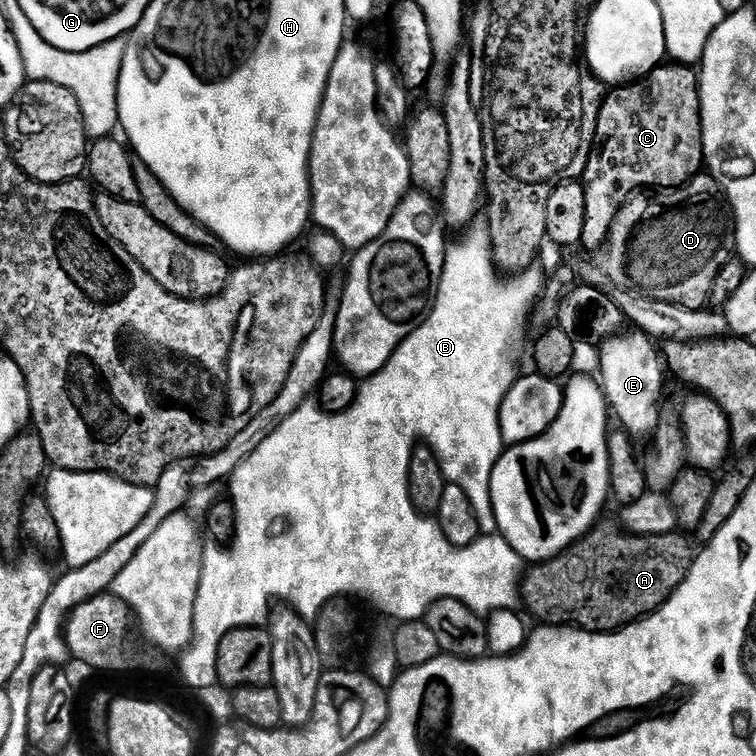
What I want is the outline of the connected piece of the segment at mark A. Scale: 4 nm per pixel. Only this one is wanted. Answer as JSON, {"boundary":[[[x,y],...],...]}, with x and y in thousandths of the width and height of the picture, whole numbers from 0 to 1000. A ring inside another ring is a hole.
{"boundary":[[[794,690],[784,697],[783,702],[774,709],[769,709],[750,730],[741,731],[739,735],[731,735],[729,741],[709,743],[702,747],[704,751],[692,758],[690,771],[687,774],[685,783],[690,790],[690,799],[698,803],[698,810],[704,815],[710,815],[710,821],[724,823],[730,828],[751,828],[757,827],[771,831],[775,836],[816,836],[817,832],[828,829],[831,825],[839,825],[843,820],[849,820],[854,815],[861,815],[864,810],[872,807],[878,798],[884,795],[892,786],[892,780],[897,780],[897,775],[902,775],[902,770],[907,765],[907,759],[913,754],[918,739],[918,720],[914,713],[910,714],[898,702],[884,704],[880,709],[844,709],[832,706],[829,702],[819,701],[810,693],[799,693]]]}

